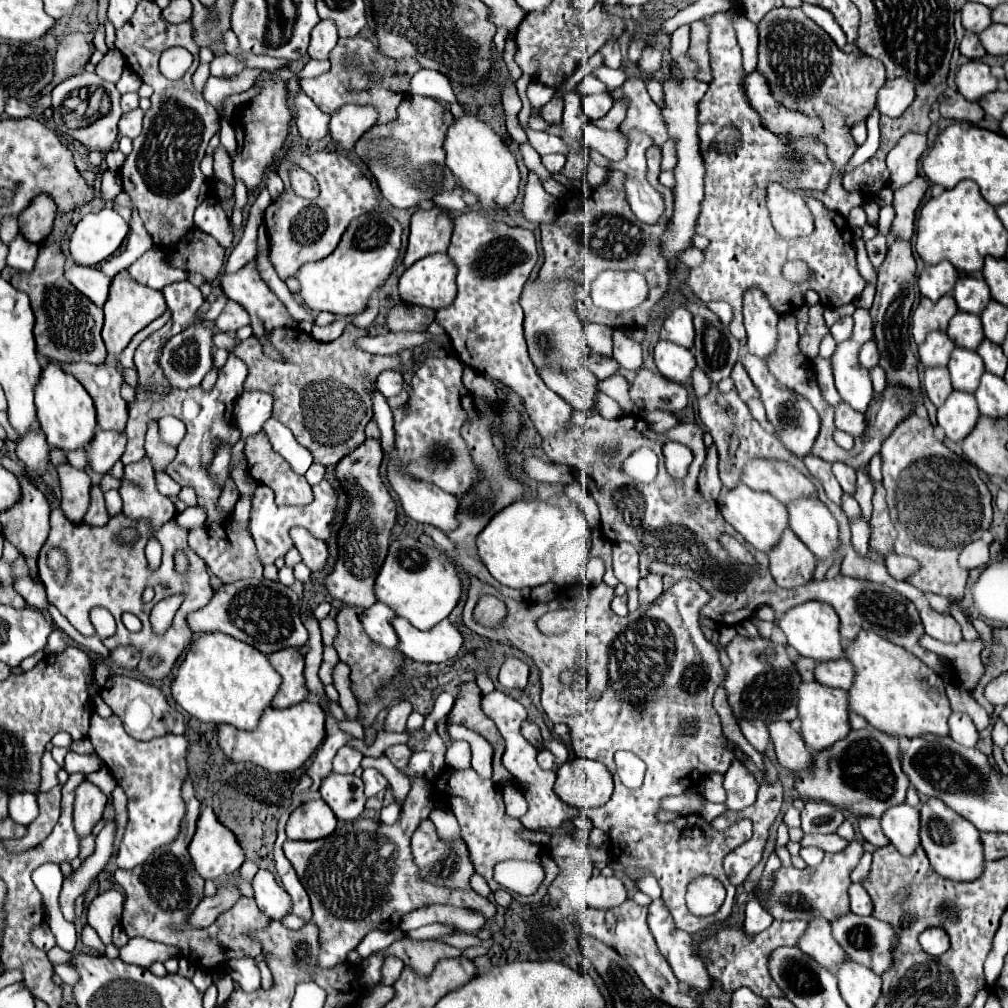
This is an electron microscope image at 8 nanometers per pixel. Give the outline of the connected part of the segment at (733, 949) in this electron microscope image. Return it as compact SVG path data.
M774 921L766 931L748 937L744 927L728 925L718 929L714 935L706 937L692 949L704 959L708 975L714 985L718 985L724 993L734 993L738 987L748 987L758 997L784 997L784 991L774 983L768 971L768 961L774 949L778 947L796 947L800 935L806 931L806 921Z

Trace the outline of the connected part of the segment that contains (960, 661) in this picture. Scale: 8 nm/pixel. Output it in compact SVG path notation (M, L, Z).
M924 635L920 639L920 645L928 651L934 651L938 655L948 657L956 669L958 681L966 689L974 689L978 685L978 681L982 679L982 675L984 675L984 665L980 661L980 651L984 647L982 639L974 639L974 641L962 639L956 645L946 645L940 641L932 641L928 635Z

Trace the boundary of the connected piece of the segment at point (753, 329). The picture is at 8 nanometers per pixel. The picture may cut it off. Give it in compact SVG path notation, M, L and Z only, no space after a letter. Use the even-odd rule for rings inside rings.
M758 287L744 291L744 327L748 333L748 352L756 357L768 357L776 347L778 313Z

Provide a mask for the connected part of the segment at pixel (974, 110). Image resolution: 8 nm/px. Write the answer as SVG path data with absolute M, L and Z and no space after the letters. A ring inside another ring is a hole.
M956 93L954 97L942 99L940 101L940 115L946 119L954 119L954 121L968 121L978 125L984 119L984 111L978 103L964 99L960 93Z

